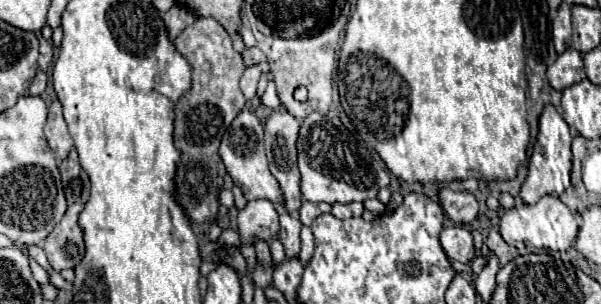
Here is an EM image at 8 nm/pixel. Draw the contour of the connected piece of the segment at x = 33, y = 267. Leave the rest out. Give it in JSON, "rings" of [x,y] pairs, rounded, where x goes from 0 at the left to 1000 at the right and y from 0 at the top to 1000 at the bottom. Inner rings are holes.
{"rings":[[[37,819],[40,832],[43,832],[43,845],[50,852],[50,891],[53,891],[53,905],[57,905],[57,918],[63,924],[63,931],[80,931],[80,898],[60,865],[60,852],[57,845],[50,845],[50,832],[47,832],[47,819]]]}

